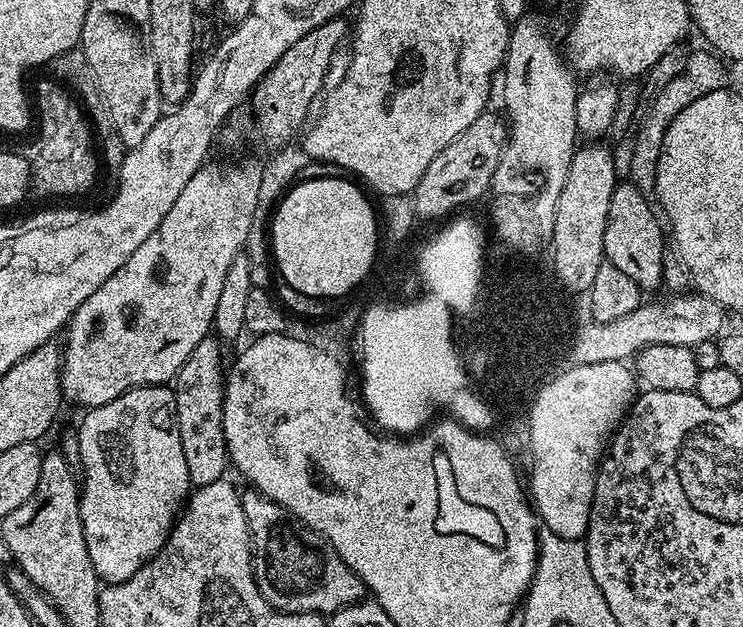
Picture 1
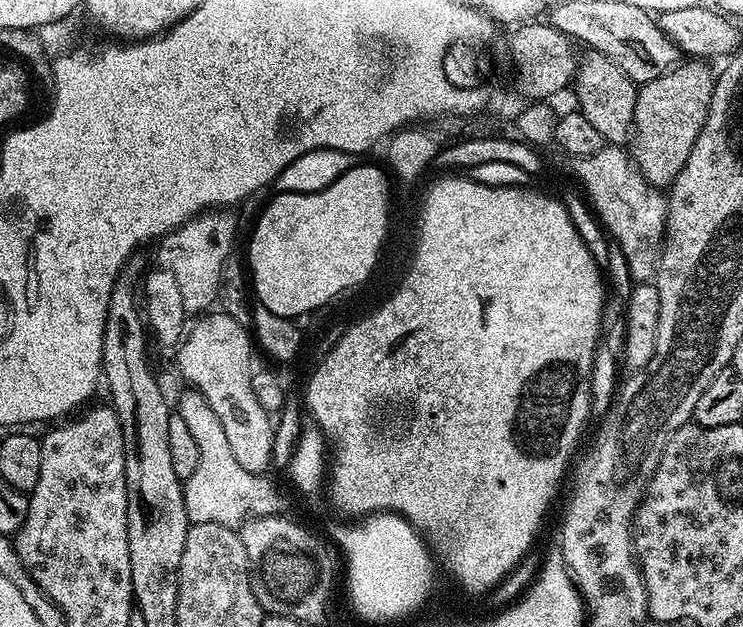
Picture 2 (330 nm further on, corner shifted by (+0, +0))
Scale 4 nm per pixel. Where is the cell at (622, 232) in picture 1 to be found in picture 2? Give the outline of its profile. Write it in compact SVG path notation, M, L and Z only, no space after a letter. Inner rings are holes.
M692 58L681 62L667 72L661 72L658 78L639 85L634 106L634 135L630 140L630 155L635 160L640 173L648 181L661 190L667 189L674 182L674 178L686 166L686 158L690 158L690 150L694 150L694 142L698 142L698 134L708 117L712 91L716 85L714 72L707 68L705 61Z

